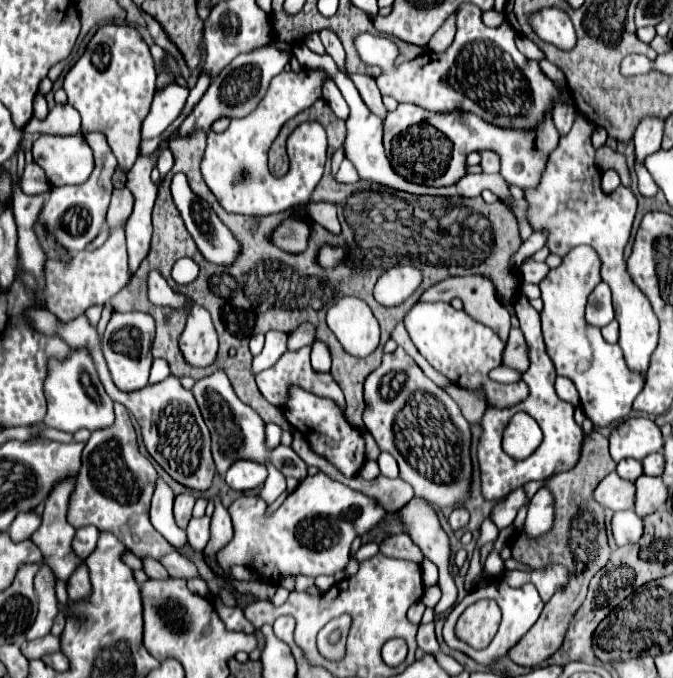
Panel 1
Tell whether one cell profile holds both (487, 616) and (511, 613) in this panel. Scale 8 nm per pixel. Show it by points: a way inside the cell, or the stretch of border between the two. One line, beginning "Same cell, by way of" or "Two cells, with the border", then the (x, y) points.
Two cells, with the border (488, 644), (492, 642), (494, 636), (498, 633), (502, 622), (502, 611), (496, 601), (488, 599), (476, 602), (468, 606), (460, 617)

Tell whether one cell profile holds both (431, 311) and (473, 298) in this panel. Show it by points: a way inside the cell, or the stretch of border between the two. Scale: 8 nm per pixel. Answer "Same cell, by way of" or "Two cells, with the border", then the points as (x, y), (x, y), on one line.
Two cells, with the border (420, 301), (450, 303)

